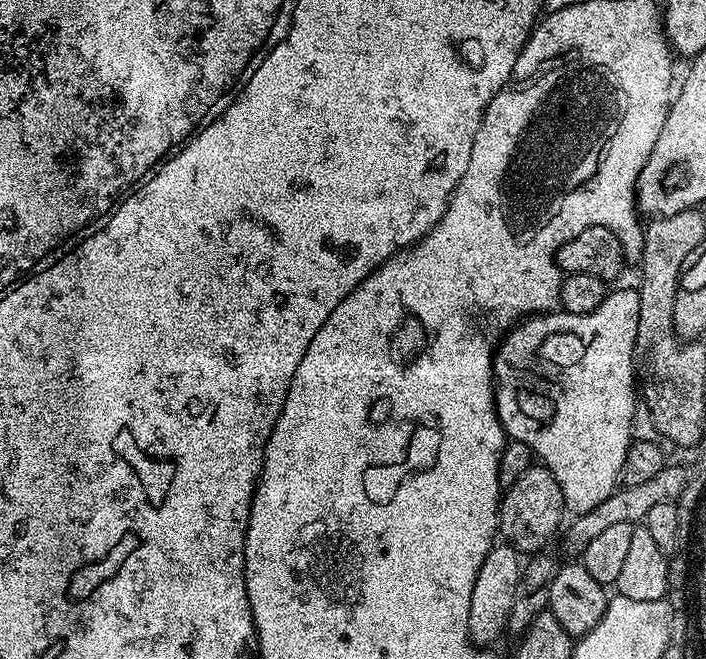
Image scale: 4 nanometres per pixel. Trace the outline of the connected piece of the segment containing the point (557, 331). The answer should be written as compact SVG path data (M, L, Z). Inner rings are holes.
M635 287L620 288L609 291L608 296L602 302L602 306L598 306L598 310L594 310L590 314L570 314L563 310L553 310L547 314L537 314L524 319L515 325L507 333L508 336L504 341L499 341L498 347L494 352L492 362L492 375L494 377L494 395L496 397L496 413L500 419L500 425L504 428L505 437L508 440L517 440L518 442L526 442L526 446L530 446L533 457L543 467L550 470L550 474L554 474L554 478L558 482L558 486L564 495L564 506L569 513L579 514L581 512L589 512L594 510L594 506L598 506L598 502L606 502L606 498L610 498L610 494L615 492L621 483L622 477L620 471L626 462L626 450L628 445L634 439L632 433L632 419L636 416L636 404L638 408L638 388L634 383L634 361L636 358L636 335L638 334L638 291Z

